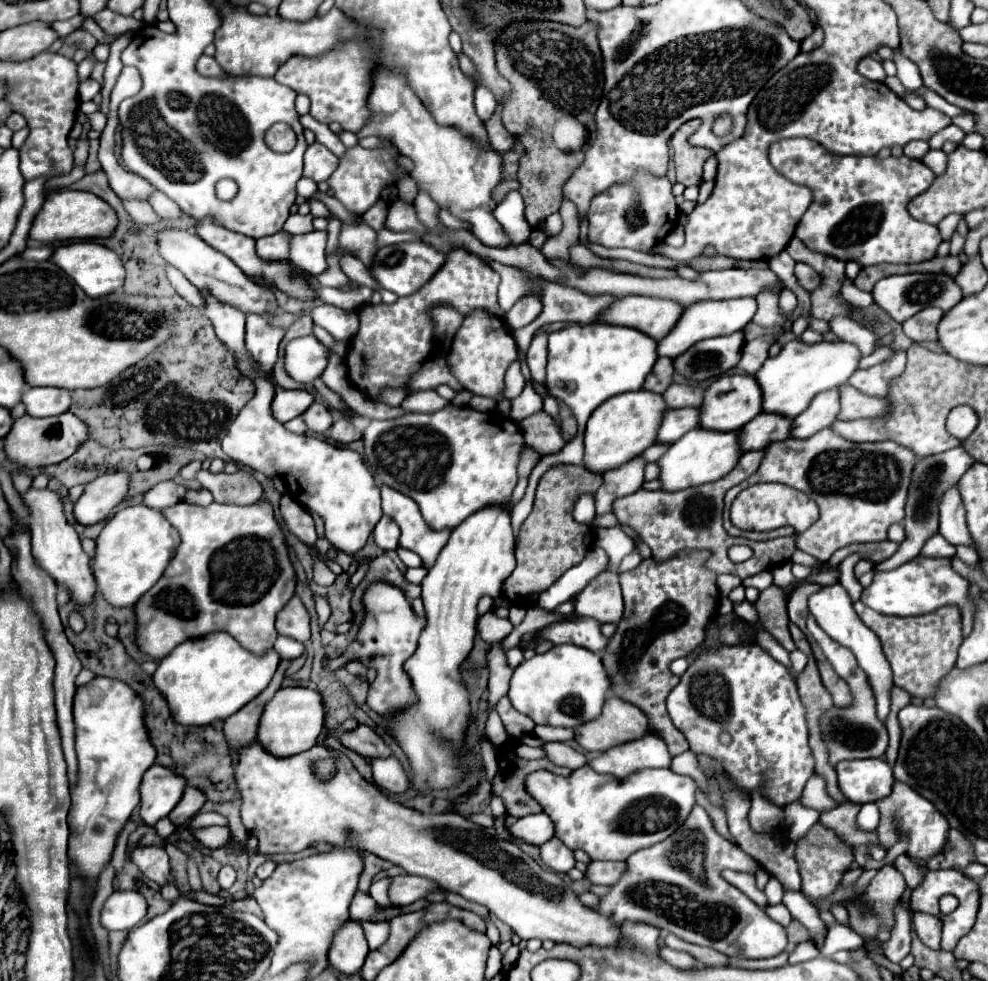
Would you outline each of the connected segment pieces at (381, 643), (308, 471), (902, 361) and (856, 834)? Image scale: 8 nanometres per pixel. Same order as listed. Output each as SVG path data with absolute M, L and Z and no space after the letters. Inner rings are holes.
M374 582L366 594L364 594L364 622L362 628L356 636L356 640L344 650L342 656L330 660L330 668L340 668L342 660L350 662L350 660L360 660L364 662L368 668L376 668L378 676L376 680L370 684L370 694L368 694L368 706L378 712L378 714L388 714L400 708L406 708L408 704L412 704L414 696L412 696L412 684L408 680L408 676L404 676L402 664L414 654L416 646L418 646L418 636L424 628L424 618L418 618L408 602L408 598L404 596L404 592L388 582Z
M202 290L204 296L204 314L210 318L216 336L222 344L236 356L236 366L242 376L248 376L254 386L254 398L240 410L240 416L234 420L232 428L222 440L222 450L236 460L238 464L250 466L256 472L262 472L268 478L280 476L288 482L288 492L292 498L302 504L306 510L322 516L324 520L324 538L332 544L332 548L342 550L346 554L360 552L374 526L382 518L380 508L380 488L376 486L370 470L358 452L342 446L334 446L326 440L318 440L314 436L298 436L286 430L272 416L272 400L276 394L276 384L266 380L268 372L256 370L254 360L246 352L244 346L244 324L246 314L222 300L216 300L210 292Z
M894 350L888 362L866 368L866 370L856 370L852 374L852 380L848 380L848 384L868 396L882 398L888 394L890 382L898 378L904 372L904 368L906 368L906 353Z
M846 802L836 806L834 810L823 812L819 821L822 825L832 829L838 834L838 838L842 839L848 846L880 846L878 834L876 832L864 832L856 826L856 816L858 816L860 806ZM830 818L830 820L828 820Z

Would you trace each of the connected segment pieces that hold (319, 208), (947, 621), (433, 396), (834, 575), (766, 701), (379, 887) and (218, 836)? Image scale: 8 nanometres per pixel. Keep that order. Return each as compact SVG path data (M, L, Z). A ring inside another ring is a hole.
M310 198L310 214L312 216L324 216L324 218L330 218L330 210L326 208L326 204L318 198Z
M854 602L854 610L860 620L880 638L884 656L894 674L894 684L914 698L934 698L940 680L954 668L956 652L964 640L960 608L944 606L932 614L914 618L884 616L864 606L862 602Z
M422 390L422 392L410 394L402 402L402 408L408 410L408 412L436 412L436 410L442 410L444 406L448 406L448 404L450 402L440 398L434 390Z
M824 570L824 572L812 572L808 576L808 582L818 582L820 586L830 586L834 582L838 582L840 572L838 570Z
M752 644L710 648L690 662L688 670L680 676L680 682L672 688L666 704L674 726L686 736L690 750L718 760L736 786L744 788L748 794L758 790L766 800L780 808L800 800L804 784L814 774L814 756L808 746L806 710L788 668L776 662L766 650ZM722 732L732 736L730 744L720 744L718 736Z
M382 878L378 882L374 882L370 886L370 896L378 902L378 904L388 904L390 898L388 898L388 888L390 888L390 878Z
M210 826L210 828L200 828L192 832L196 840L206 846L206 848L220 848L220 846L230 846L230 832L226 826Z

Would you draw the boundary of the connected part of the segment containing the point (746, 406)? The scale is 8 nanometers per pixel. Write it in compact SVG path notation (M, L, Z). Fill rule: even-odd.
M744 374L720 376L718 380L712 382L712 386L706 388L704 404L700 406L700 412L702 412L702 420L700 420L702 428L712 428L712 430L720 430L720 432L738 430L762 412L760 384L756 382L754 376L744 376Z

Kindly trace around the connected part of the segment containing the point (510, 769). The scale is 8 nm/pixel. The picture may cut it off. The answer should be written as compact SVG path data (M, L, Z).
M506 748L506 754L510 754L508 766L502 766L502 752L500 752L498 774L494 776L492 794L498 794L504 800L504 804L506 804L506 812L510 816L516 816L516 818L542 812L540 804L532 802L532 796L528 796L526 786L524 786L524 780L526 780L526 776L530 772L548 770L548 772L560 774L560 776L568 776L572 772L568 768L552 764L546 758L542 758L542 760L520 760L520 758L516 758L512 754L510 748Z

